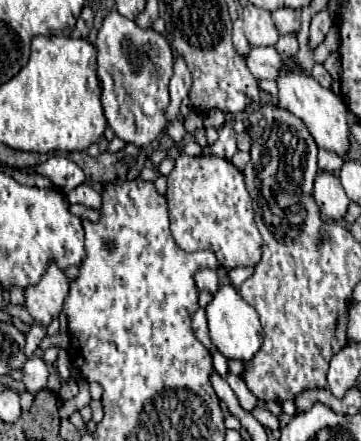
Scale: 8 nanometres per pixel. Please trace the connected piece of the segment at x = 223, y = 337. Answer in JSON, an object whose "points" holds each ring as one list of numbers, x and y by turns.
{"points":[[221,285,217,293,213,293,213,301,207,305,205,311,209,319,209,335,213,345,227,359,237,359,243,363,251,361,263,343,263,327,261,327,257,311,249,303,245,303,231,285]]}

